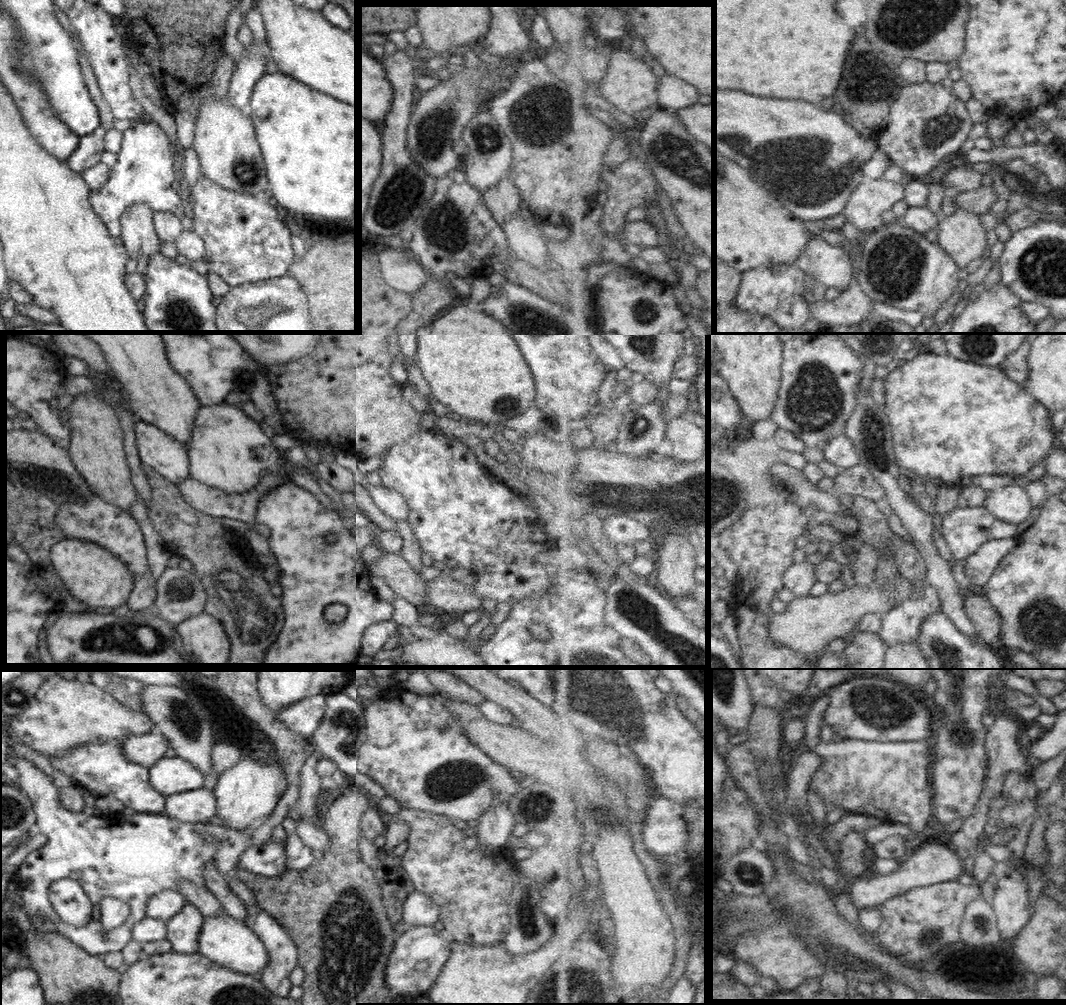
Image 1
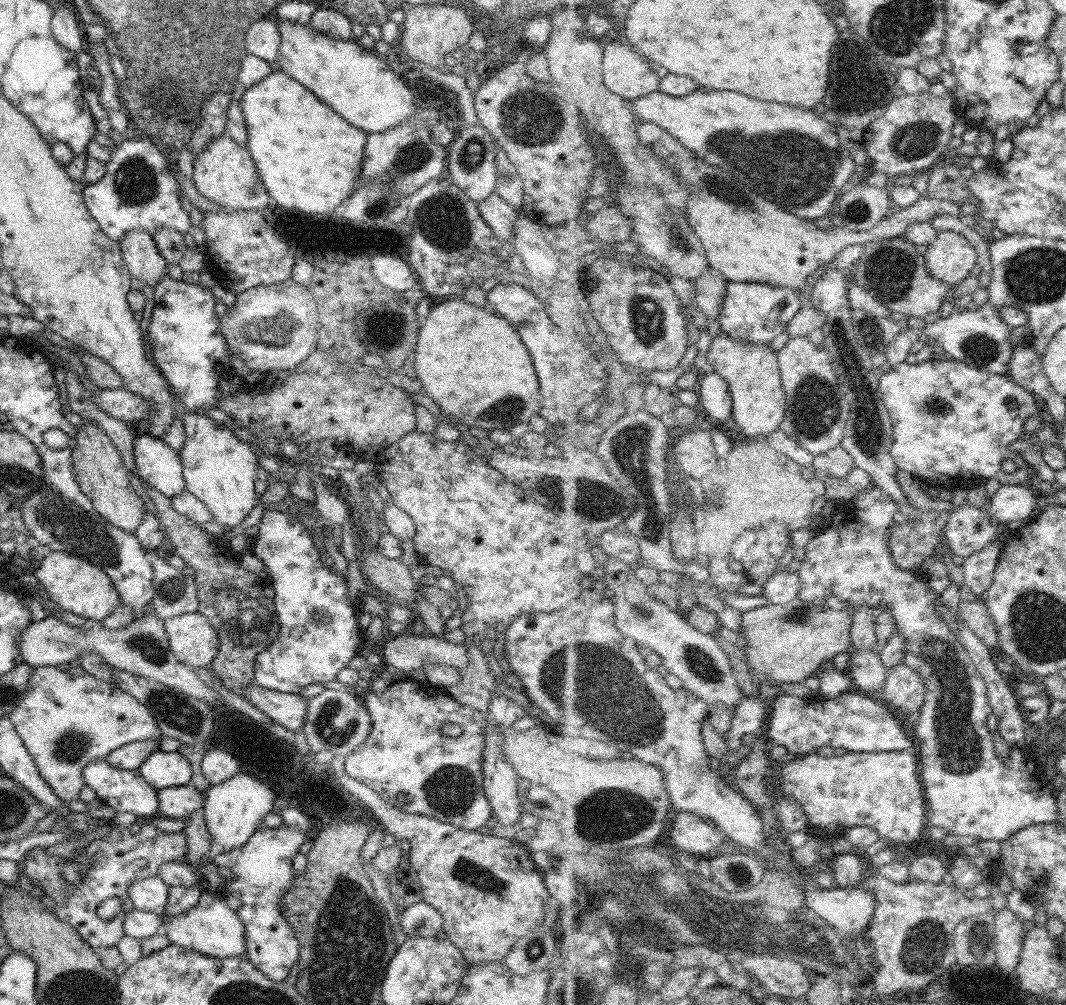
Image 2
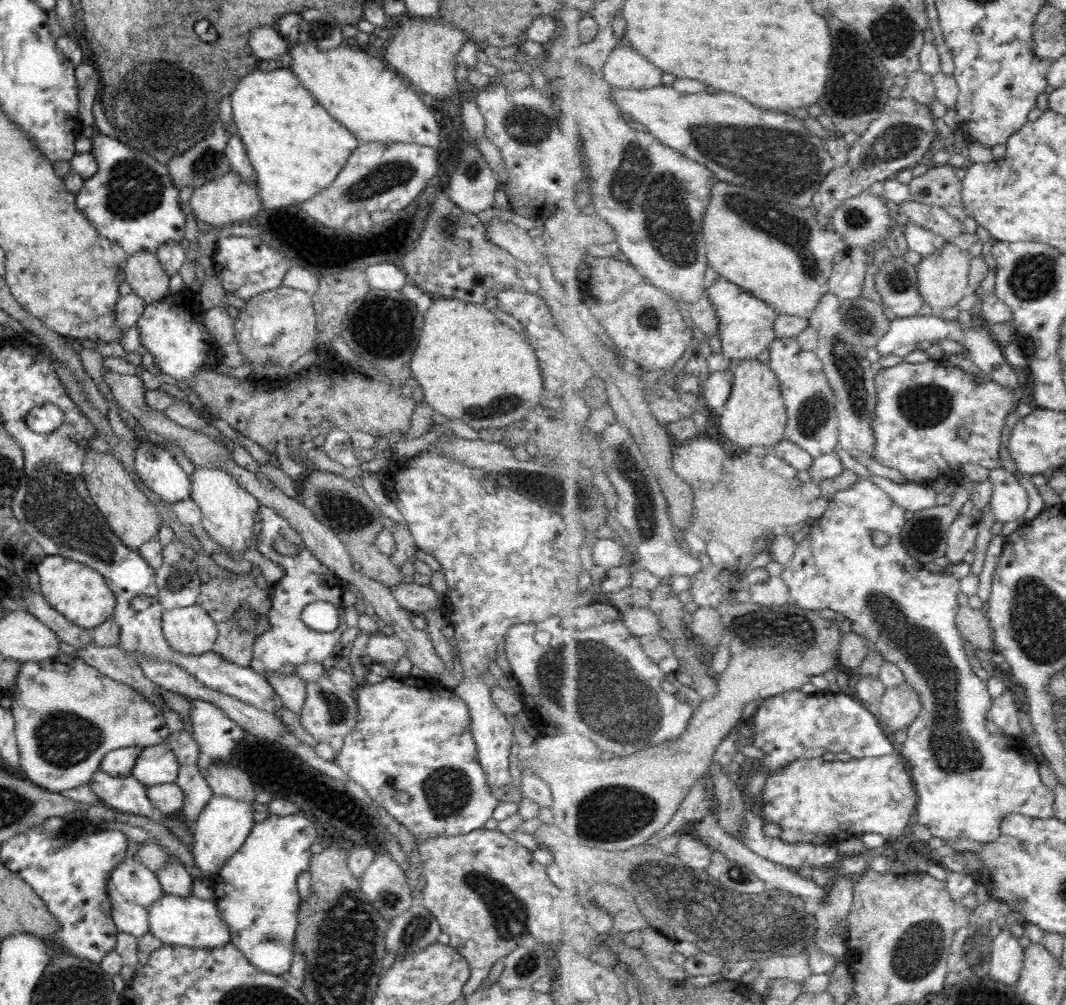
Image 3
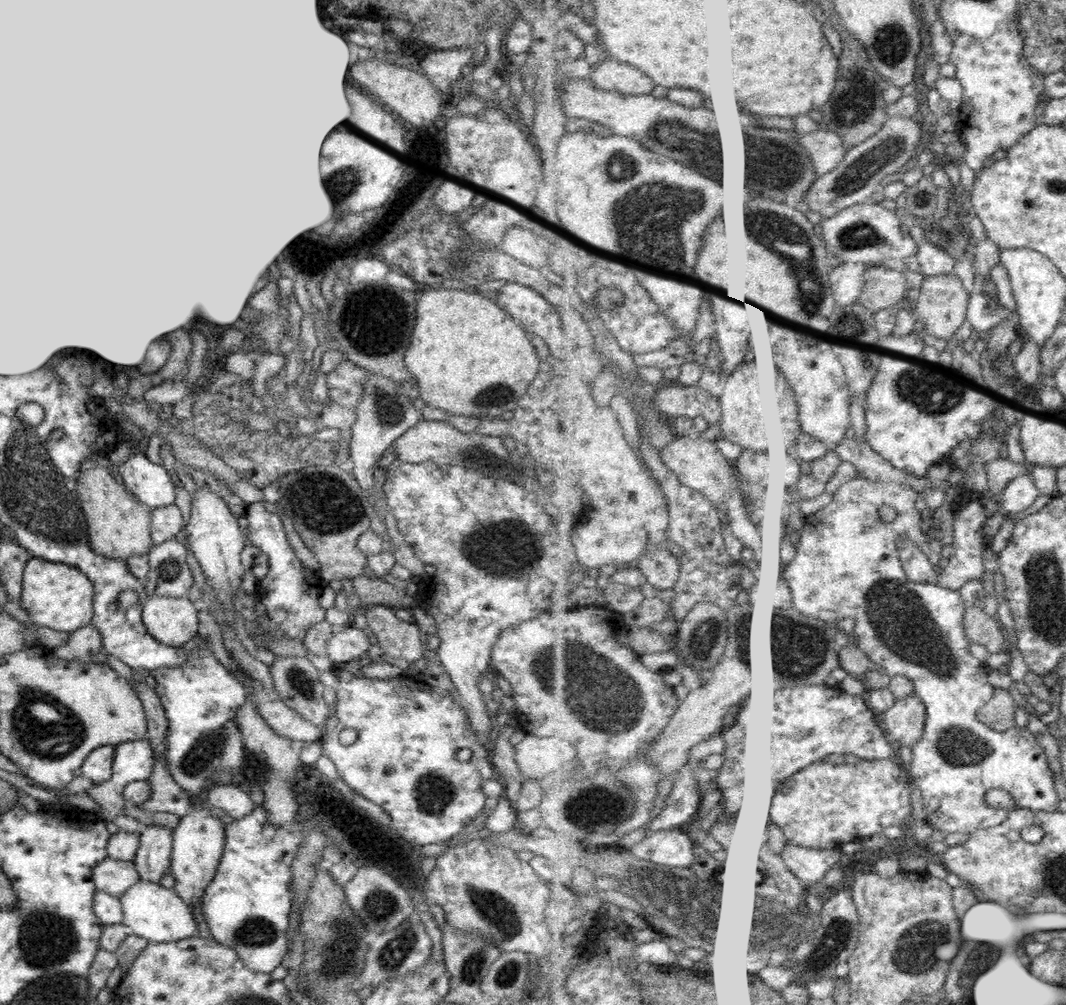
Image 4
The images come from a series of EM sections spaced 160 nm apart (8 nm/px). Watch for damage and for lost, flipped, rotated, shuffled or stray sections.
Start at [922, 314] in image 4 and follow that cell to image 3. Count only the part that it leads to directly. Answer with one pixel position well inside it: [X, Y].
[944, 279]

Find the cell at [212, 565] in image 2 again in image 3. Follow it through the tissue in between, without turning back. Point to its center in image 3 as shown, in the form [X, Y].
[239, 608]

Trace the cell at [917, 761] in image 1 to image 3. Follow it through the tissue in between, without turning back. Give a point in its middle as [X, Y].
[821, 802]

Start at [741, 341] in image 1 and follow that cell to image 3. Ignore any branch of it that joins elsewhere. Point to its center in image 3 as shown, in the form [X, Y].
[756, 416]

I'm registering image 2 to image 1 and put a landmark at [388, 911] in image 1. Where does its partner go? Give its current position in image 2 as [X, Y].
[395, 914]

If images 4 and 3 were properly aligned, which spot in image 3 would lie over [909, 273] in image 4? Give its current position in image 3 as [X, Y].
[904, 263]

